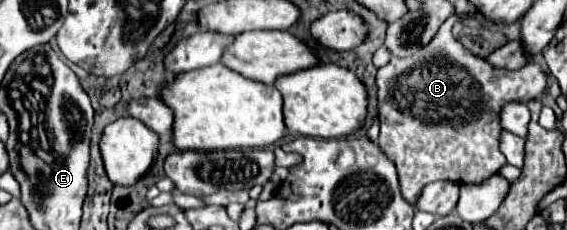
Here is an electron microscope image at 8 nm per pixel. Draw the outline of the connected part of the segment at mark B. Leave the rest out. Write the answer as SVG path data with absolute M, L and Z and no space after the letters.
M451 17L441 25L439 33L425 45L419 53L397 59L393 57L385 67L377 71L377 85L379 85L379 147L387 157L395 163L399 173L399 183L403 197L413 205L419 197L421 189L427 183L447 179L453 183L481 183L483 179L495 175L503 165L505 157L499 151L499 133L501 133L501 119L499 111L509 101L521 99L535 99L545 93L547 77L541 65L529 63L519 71L505 71L493 69L481 57L469 53L455 37L451 35L451 27L455 21Z

